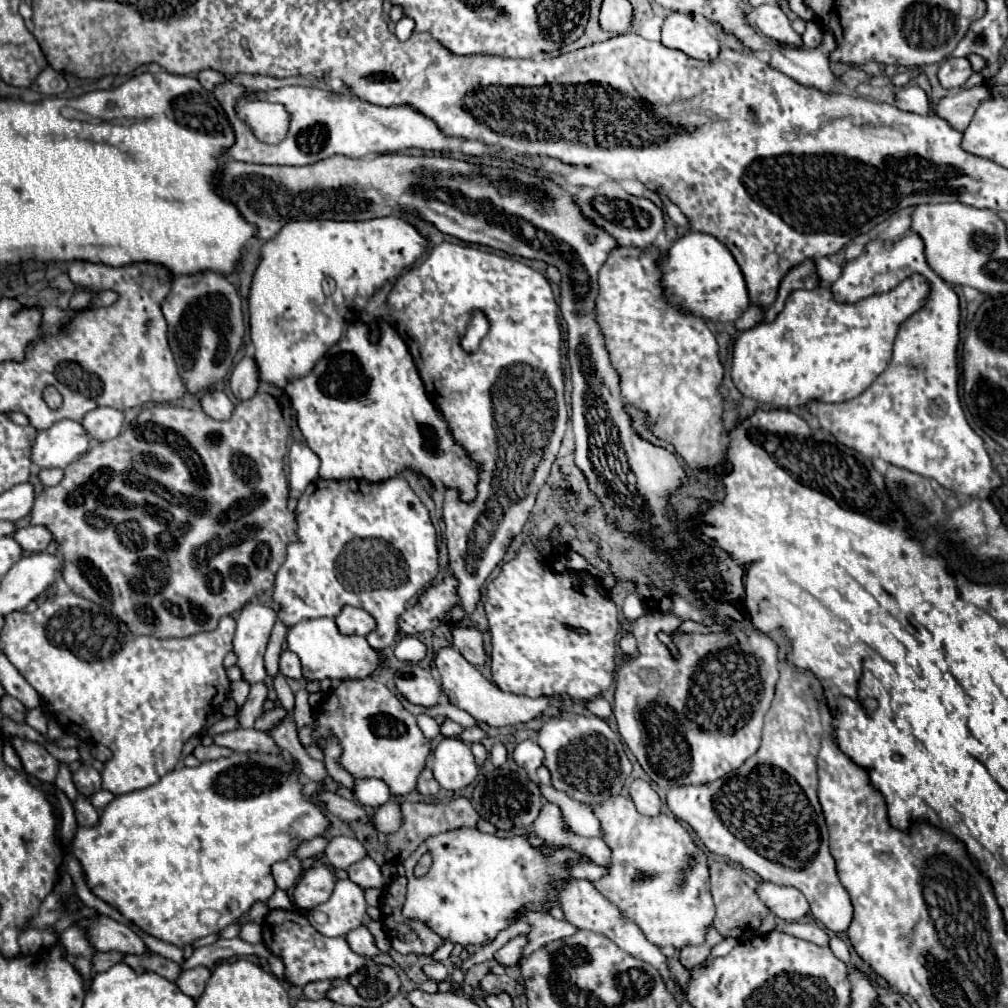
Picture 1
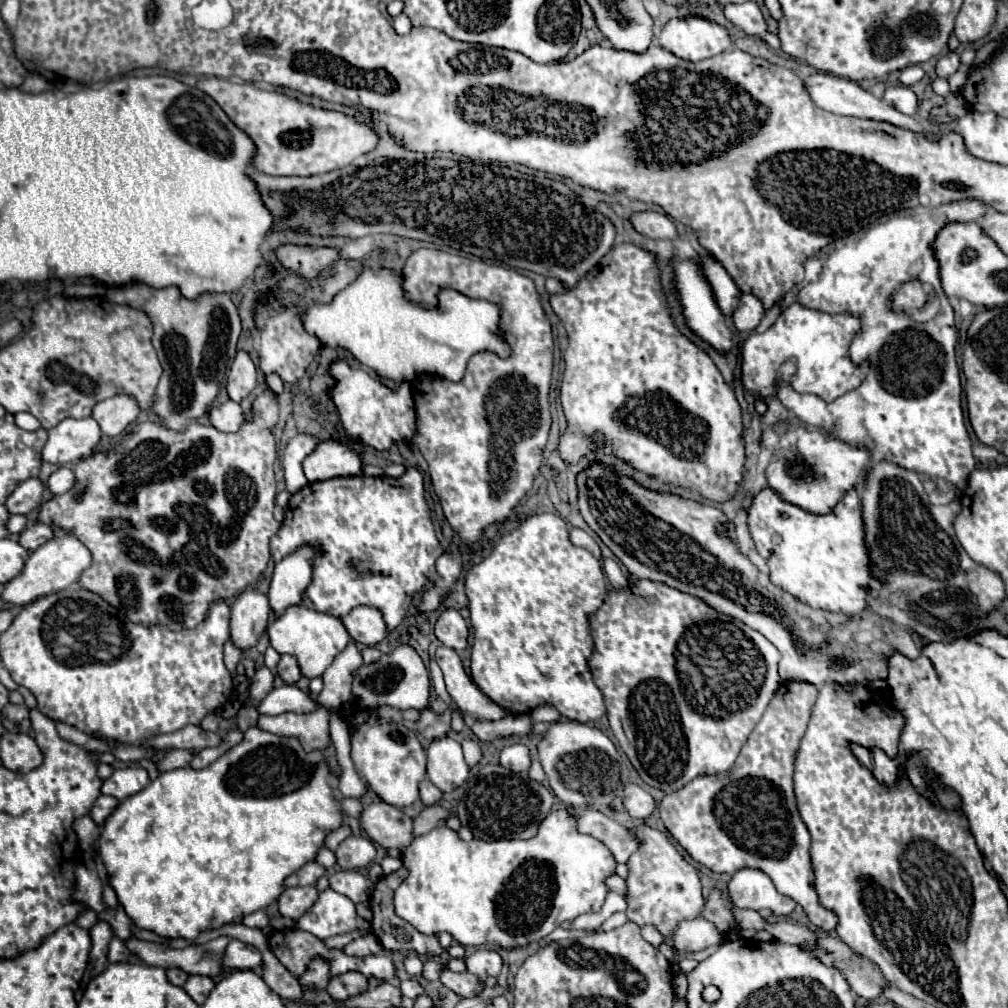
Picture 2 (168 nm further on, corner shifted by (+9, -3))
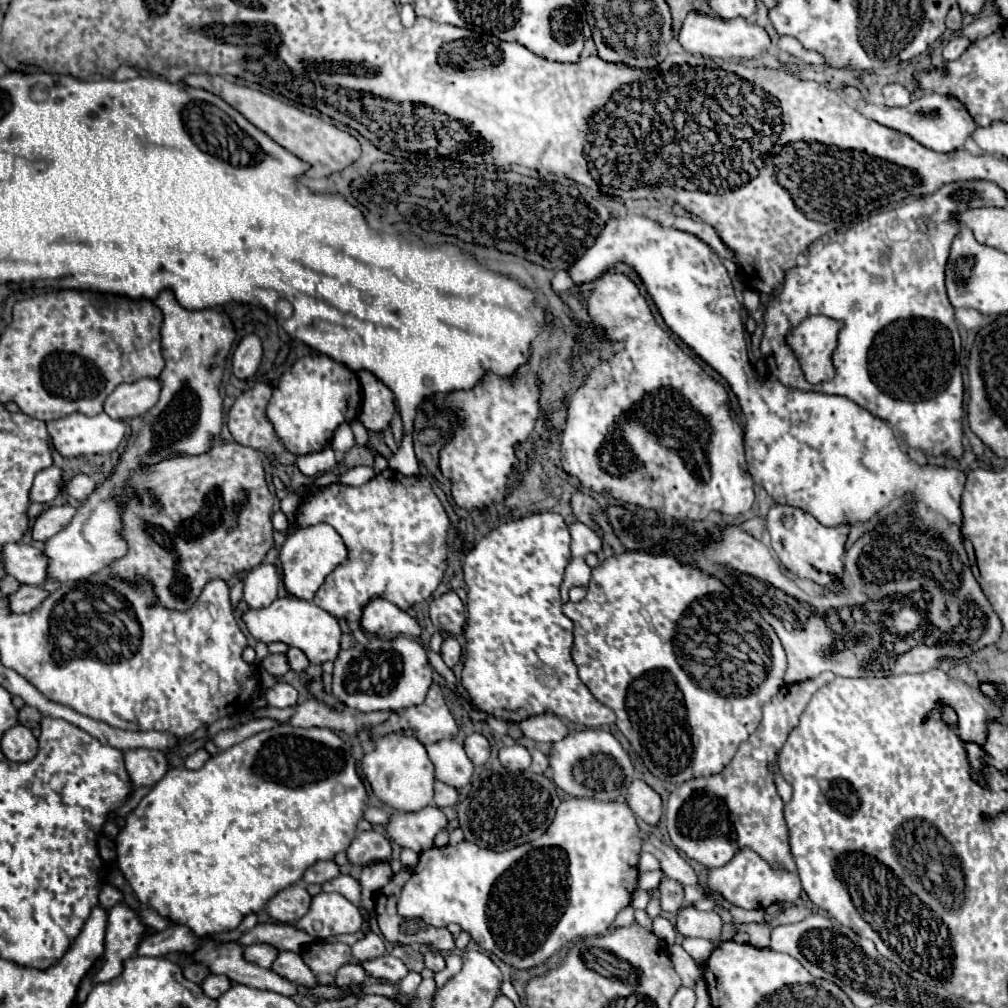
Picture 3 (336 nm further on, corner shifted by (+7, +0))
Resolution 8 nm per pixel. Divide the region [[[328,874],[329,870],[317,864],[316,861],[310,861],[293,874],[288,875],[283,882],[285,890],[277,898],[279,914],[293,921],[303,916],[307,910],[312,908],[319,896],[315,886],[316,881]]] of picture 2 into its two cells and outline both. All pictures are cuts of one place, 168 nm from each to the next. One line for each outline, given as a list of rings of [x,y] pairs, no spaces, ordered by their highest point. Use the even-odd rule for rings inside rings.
[[[310,861],[302,865],[299,870],[290,874],[284,879],[283,887],[296,887],[316,885],[316,881],[322,876],[328,875],[329,870],[317,864],[316,861]]]
[[[315,885],[285,888],[277,898],[279,914],[296,921],[316,902],[319,892]]]

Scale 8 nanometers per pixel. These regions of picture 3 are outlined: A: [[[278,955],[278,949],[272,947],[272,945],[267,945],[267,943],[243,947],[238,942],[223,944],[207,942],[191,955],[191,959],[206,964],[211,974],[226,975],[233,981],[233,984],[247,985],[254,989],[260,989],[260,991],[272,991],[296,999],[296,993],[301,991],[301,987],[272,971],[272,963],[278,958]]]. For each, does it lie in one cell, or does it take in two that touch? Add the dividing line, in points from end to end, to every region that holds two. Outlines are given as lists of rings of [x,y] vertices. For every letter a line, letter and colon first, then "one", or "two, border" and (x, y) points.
A: two, border (243, 947), (243, 956), (247, 960), (262, 967), (270, 968)

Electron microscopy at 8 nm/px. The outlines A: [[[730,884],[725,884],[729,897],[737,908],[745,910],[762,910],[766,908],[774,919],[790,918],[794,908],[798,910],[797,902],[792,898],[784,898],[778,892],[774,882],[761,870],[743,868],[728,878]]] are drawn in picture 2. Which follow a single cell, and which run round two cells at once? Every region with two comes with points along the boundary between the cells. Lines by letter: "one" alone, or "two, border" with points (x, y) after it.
A: one

